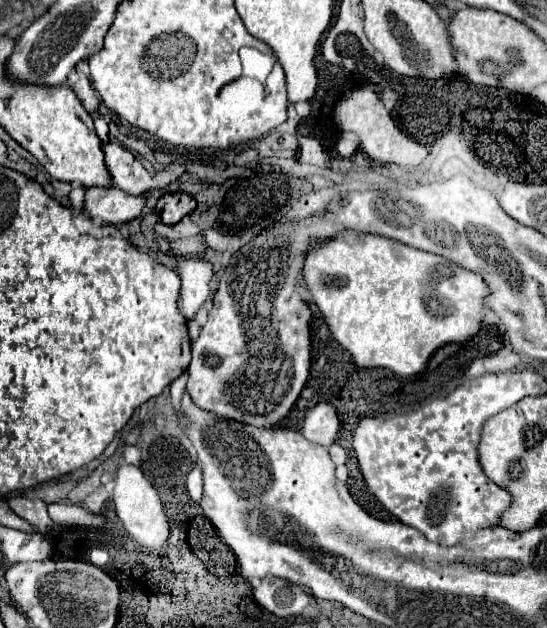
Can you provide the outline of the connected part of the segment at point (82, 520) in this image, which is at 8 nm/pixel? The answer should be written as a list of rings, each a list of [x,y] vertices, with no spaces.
[[[49,504],[47,512],[49,518],[57,524],[75,524],[75,526],[91,526],[91,528],[105,528],[107,524],[103,516],[91,514],[75,504]]]

